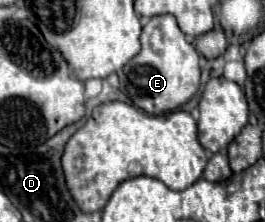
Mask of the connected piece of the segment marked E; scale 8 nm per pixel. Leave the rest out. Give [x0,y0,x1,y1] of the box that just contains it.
[124,16,200,114]

